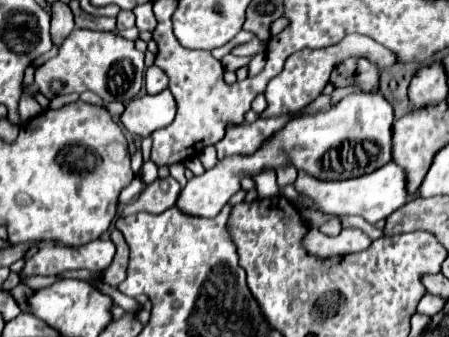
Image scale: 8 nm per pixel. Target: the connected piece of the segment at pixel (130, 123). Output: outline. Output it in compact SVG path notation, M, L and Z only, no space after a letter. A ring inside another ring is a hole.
M166 90L156 96L140 96L130 100L126 110L120 116L120 122L130 134L150 136L154 130L168 126L176 114L176 100Z

